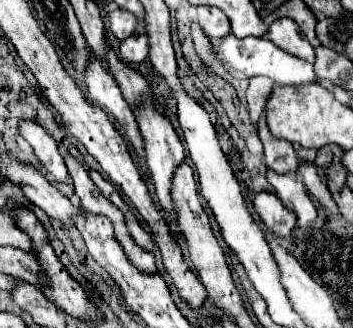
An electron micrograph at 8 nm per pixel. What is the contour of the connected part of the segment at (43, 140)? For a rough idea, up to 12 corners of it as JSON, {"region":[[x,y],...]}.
{"region":[[20,120],[50,180],[68,182],[58,144],[38,122]]}

